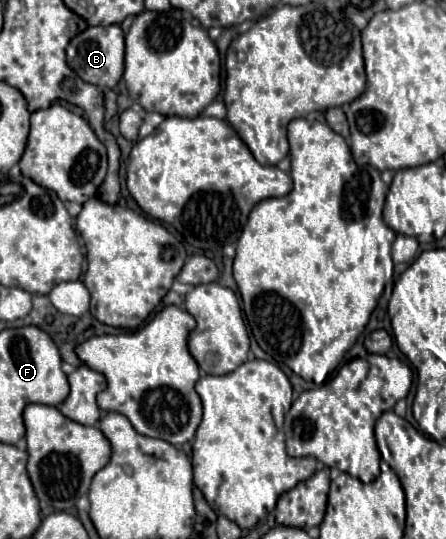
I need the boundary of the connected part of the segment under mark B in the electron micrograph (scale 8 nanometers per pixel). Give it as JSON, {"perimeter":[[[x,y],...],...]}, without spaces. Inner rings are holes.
{"perimeter":[[[117,24],[89,26],[85,32],[77,34],[67,46],[67,64],[85,82],[99,88],[115,88],[123,76],[123,50],[123,30]]]}

